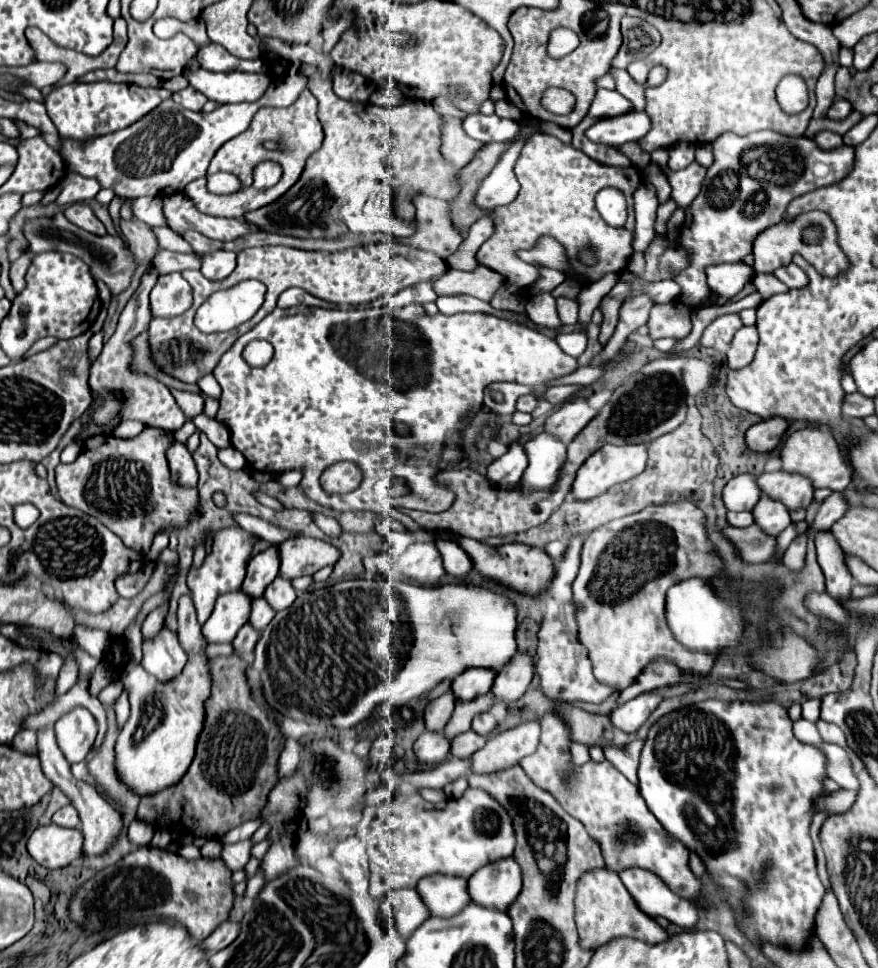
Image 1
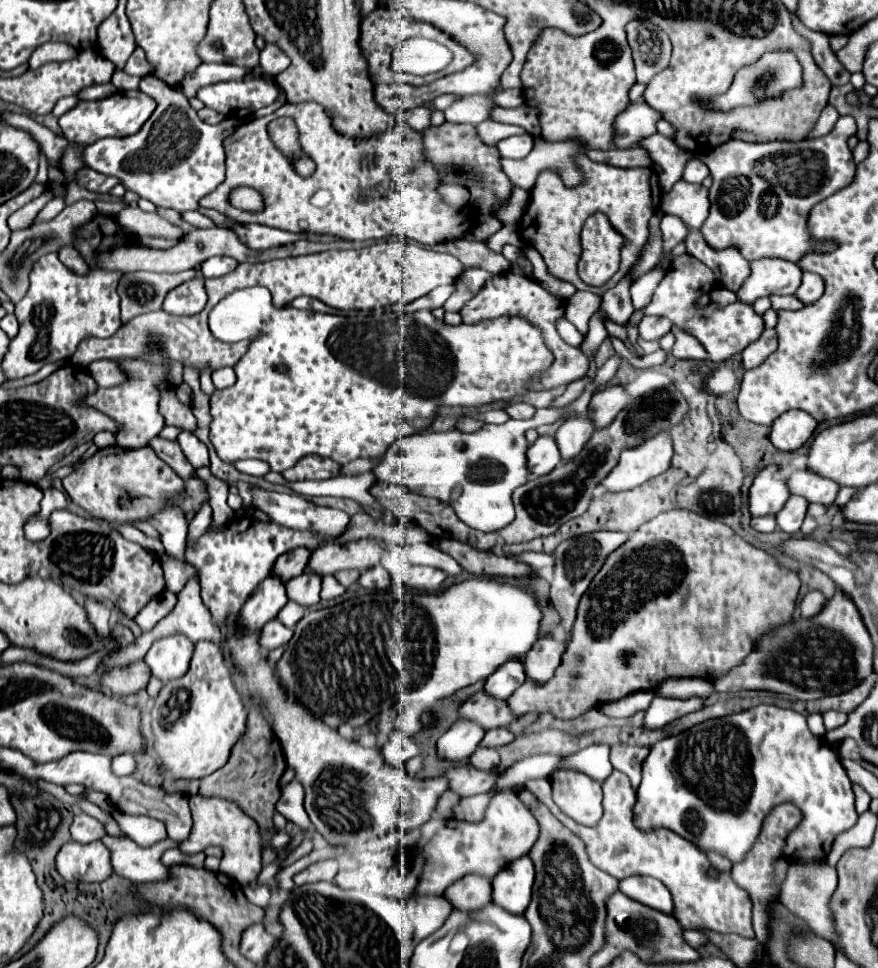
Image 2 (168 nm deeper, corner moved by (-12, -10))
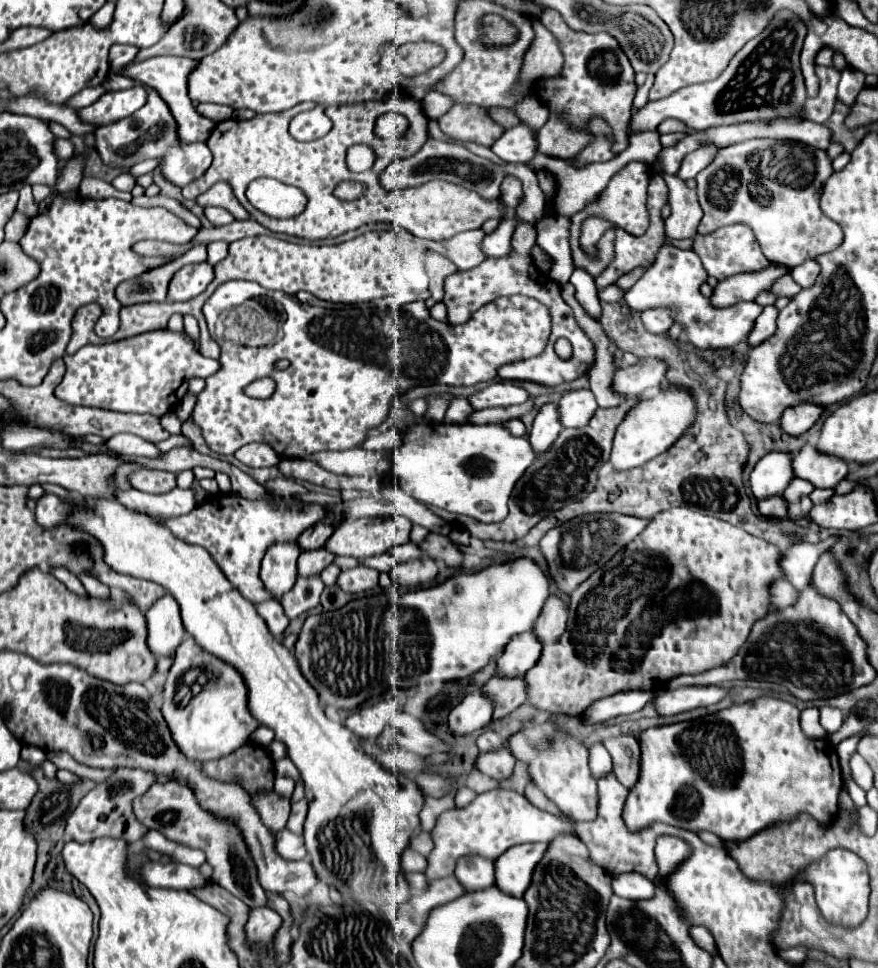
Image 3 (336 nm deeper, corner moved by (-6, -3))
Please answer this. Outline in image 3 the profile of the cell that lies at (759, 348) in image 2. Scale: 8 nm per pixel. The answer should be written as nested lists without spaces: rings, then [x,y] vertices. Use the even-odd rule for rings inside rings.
[[[774,305],[764,307],[762,315],[756,319],[756,325],[748,337],[750,347],[756,347],[756,343],[762,343],[764,339],[768,339],[770,335],[774,335],[776,331],[776,317],[778,317],[778,309]]]

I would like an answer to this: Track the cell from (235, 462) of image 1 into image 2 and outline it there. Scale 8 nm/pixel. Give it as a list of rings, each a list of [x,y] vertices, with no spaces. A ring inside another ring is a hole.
[[[252,458],[252,460],[238,460],[238,462],[234,462],[234,466],[242,474],[250,474],[250,476],[264,476],[270,470],[266,462],[256,460],[256,458]]]

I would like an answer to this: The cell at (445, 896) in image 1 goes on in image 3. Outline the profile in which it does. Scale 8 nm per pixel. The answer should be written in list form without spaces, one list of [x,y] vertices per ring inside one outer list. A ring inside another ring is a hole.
[[[478,855],[460,857],[456,863],[454,875],[464,885],[466,891],[480,891],[480,889],[492,887],[496,883],[494,861],[478,857]]]

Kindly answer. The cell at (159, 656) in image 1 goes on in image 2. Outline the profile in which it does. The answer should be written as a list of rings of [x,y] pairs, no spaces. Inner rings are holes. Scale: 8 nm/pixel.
[[[182,634],[166,636],[152,644],[152,648],[144,656],[144,662],[148,664],[154,678],[168,682],[188,672],[192,650],[194,644],[186,636]]]

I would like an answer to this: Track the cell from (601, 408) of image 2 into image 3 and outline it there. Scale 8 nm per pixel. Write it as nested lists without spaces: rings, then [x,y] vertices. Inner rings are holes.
[[[640,359],[636,365],[620,367],[614,373],[614,391],[638,397],[654,387],[660,387],[666,379],[668,365],[662,359]]]

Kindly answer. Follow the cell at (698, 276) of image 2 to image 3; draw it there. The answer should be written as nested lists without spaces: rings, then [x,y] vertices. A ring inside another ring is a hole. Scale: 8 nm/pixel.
[[[664,245],[658,253],[656,263],[636,281],[636,285],[626,293],[626,303],[638,311],[650,307],[674,307],[678,311],[676,321],[686,327],[688,339],[698,349],[726,349],[734,347],[748,337],[754,327],[756,317],[762,313],[762,307],[754,301],[738,303],[728,309],[714,309],[710,301],[700,293],[700,286],[706,282],[708,274],[700,257],[694,251],[684,251],[674,245]]]

